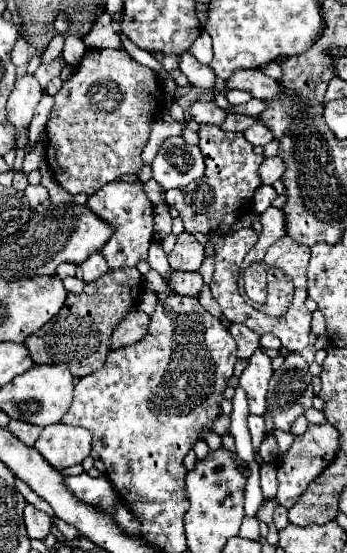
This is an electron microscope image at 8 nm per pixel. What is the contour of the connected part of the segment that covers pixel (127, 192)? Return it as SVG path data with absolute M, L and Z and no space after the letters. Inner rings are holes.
M110 181L108 185L102 185L96 193L92 193L86 201L86 207L96 213L102 221L110 223L114 227L114 233L110 241L104 243L100 249L102 257L106 259L110 269L122 269L122 267L134 267L138 261L146 259L148 247L152 243L152 219L154 219L154 207L148 201L142 183L126 183L126 181Z

